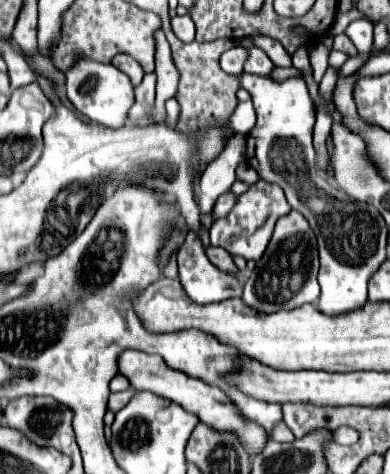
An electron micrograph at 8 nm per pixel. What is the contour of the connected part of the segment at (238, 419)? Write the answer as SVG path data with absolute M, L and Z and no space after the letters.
M126 350L120 356L118 368L120 368L120 374L124 374L136 390L146 390L146 392L152 392L152 394L162 396L166 400L178 402L184 410L196 414L200 418L200 422L204 422L206 426L210 426L218 432L226 430L226 432L236 434L236 438L240 440L240 444L248 452L248 456L260 454L262 448L266 446L266 442L268 442L266 430L262 426L258 426L256 422L250 422L250 420L242 418L236 404L218 386L206 384L204 380L192 378L192 376L180 372L180 370L172 370L170 366L166 366L166 362L160 356L144 354L144 352L136 352L136 350Z

